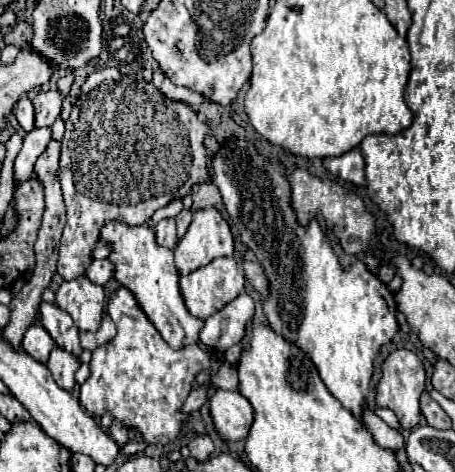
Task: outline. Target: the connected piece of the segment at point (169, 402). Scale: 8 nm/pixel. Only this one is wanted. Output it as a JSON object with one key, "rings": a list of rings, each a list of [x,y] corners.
{"rings":[[[125,287],[111,295],[107,313],[115,321],[117,335],[111,343],[95,349],[91,377],[81,385],[79,401],[89,415],[101,417],[105,411],[111,411],[125,427],[139,429],[145,443],[167,445],[187,419],[187,415],[179,415],[179,409],[191,391],[193,377],[209,369],[211,359],[199,345],[171,349]]]}

